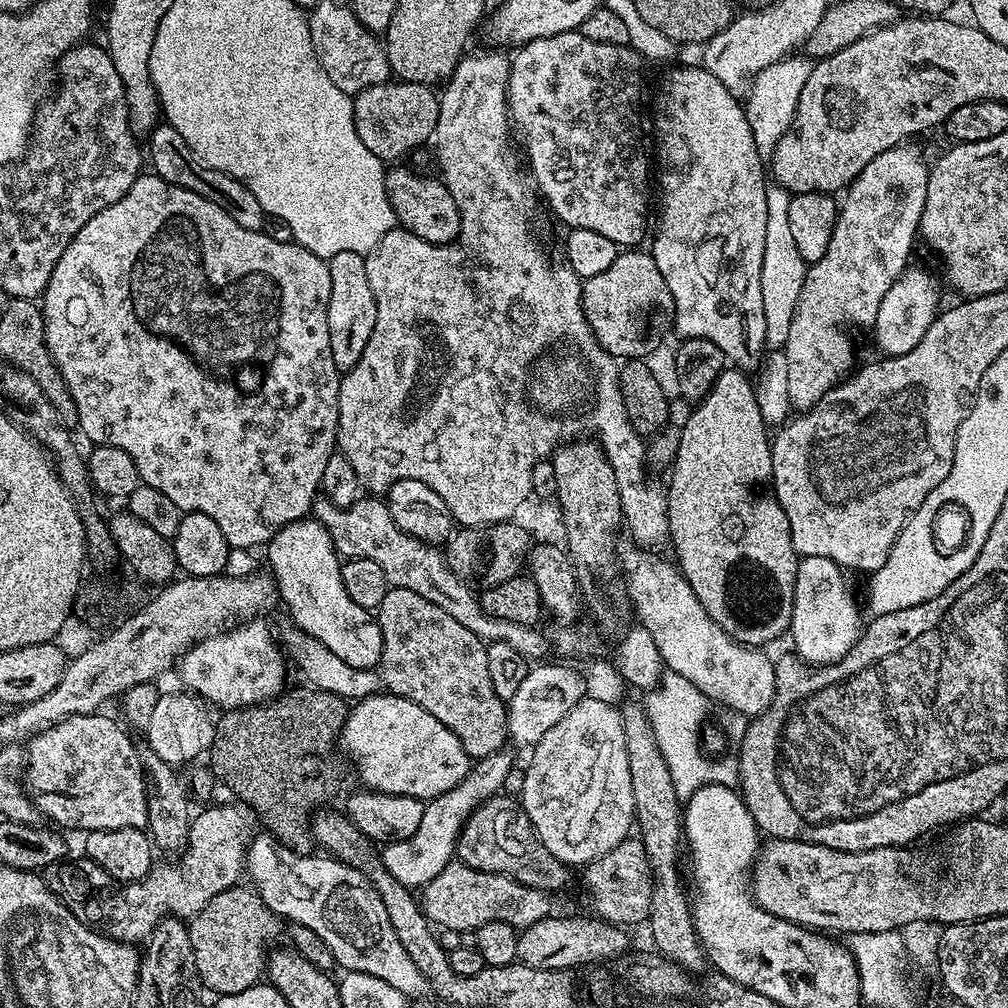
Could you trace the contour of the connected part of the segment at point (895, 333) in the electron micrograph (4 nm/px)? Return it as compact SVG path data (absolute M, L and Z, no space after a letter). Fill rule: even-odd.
M909 266L896 279L894 286L886 290L886 298L882 298L882 306L878 306L878 318L873 322L870 334L876 338L876 344L885 357L910 354L918 342L922 342L922 334L930 330L938 315L940 292L936 289L936 280L924 268Z

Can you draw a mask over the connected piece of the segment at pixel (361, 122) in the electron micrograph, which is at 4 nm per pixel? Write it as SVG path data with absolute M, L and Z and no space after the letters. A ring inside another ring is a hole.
M389 82L370 86L366 90L355 93L354 122L358 130L358 138L362 138L362 146L370 150L385 162L400 162L407 152L420 148L436 135L438 114L440 113L439 95L427 84L406 84Z

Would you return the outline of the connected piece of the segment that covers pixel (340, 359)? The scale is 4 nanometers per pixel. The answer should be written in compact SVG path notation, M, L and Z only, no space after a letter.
M342 250L342 254L327 257L330 270L330 306L328 325L330 326L330 354L334 354L334 366L341 370L353 368L374 334L376 303L374 290L370 290L370 278L366 278L366 259L359 252Z

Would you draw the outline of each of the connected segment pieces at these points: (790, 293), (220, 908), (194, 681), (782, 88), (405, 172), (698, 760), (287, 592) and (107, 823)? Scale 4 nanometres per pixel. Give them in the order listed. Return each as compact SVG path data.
M779 186L769 187L766 194L766 250L762 250L762 314L766 316L765 345L769 349L783 349L790 338L790 322L802 294L804 279L809 270L790 231L790 202L792 196Z
M235 886L222 890L202 907L200 913L187 921L190 946L194 950L194 966L200 975L200 983L207 991L209 988L210 991L216 992L212 994L220 996L238 994L242 990L253 988L255 984L261 983L266 972L266 957L273 947L272 939L280 932L281 921L268 909L255 887L242 887Z
M263 619L245 620L227 630L221 630L214 636L199 640L193 648L188 649L178 661L180 676L184 679L183 687L191 690L196 696L203 698L209 705L217 704L220 710L259 706L276 699L285 691L284 664L286 656L281 645L272 637L270 629L264 625Z
M793 54L786 60L779 60L774 66L762 70L754 77L746 93L746 111L750 130L754 134L754 146L758 146L758 154L771 157L778 146L782 134L790 130L796 117L798 102L802 98L802 86L806 86L806 78L810 78L813 66L811 59L803 60L800 54Z
M396 166L393 168L396 168L387 173L385 175L384 181L386 182L386 190L388 191L388 201L390 202L390 206L394 210L394 214L396 215L397 221L404 227L404 229L407 232L413 232L418 238L422 238L426 242L430 242L431 244L450 244L453 240L456 239L457 234L460 233L460 211L458 210L458 206L454 202L454 198L452 197L452 190L451 188L448 188L444 182L443 179L437 178L436 180L432 176L423 176L420 172L411 172L408 168L400 168L404 166Z
M665 671L660 677L660 683L651 689L647 696L648 701L643 701L642 707L654 730L654 742L658 742L658 750L662 750L662 758L666 758L666 766L674 782L677 800L687 801L688 797L693 796L702 785L723 781L725 779L723 766L711 764L706 758L708 756L702 751L700 727L703 726L710 707L705 696L693 684L686 682L686 678L670 671Z
M310 516L295 520L276 531L264 551L277 595L284 602L293 625L318 639L349 666L375 669L382 652L381 626L369 609L359 606L346 592L342 583L342 560L328 528Z
M104 715L71 716L27 741L24 787L39 813L49 816L53 820L49 821L61 829L81 828L81 833L87 834L98 830L148 828L146 777L137 745L132 745L122 725Z

